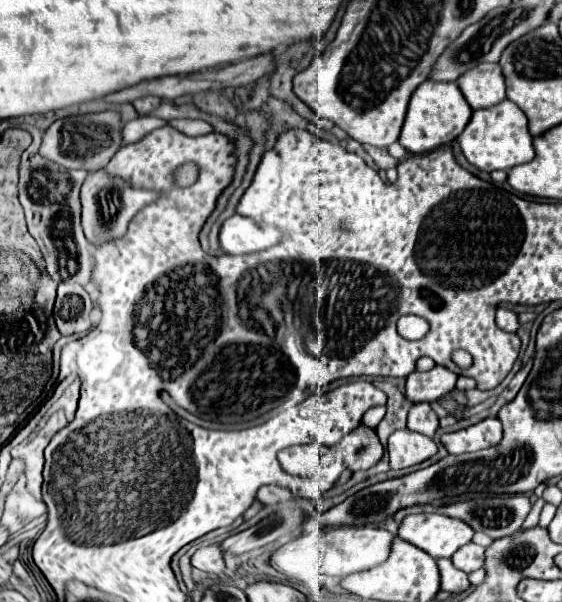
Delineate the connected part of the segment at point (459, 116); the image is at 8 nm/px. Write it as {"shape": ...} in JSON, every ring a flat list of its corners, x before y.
{"shape":[[424,81,410,97,406,121,400,133,400,145,410,153,432,151,442,143,454,141,464,131,470,117,472,107,468,107,468,101,464,99,464,95,460,95,460,87,456,87,456,83]]}

